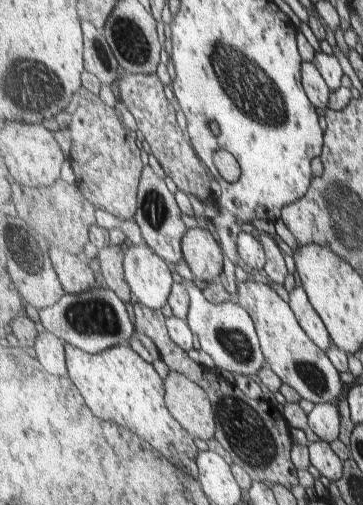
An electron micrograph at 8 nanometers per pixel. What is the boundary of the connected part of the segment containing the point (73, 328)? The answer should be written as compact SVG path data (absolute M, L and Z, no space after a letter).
M108 286L93 287L88 292L71 295L66 293L53 307L42 309L40 321L52 334L64 342L95 355L109 348L128 343L135 331L123 300Z

